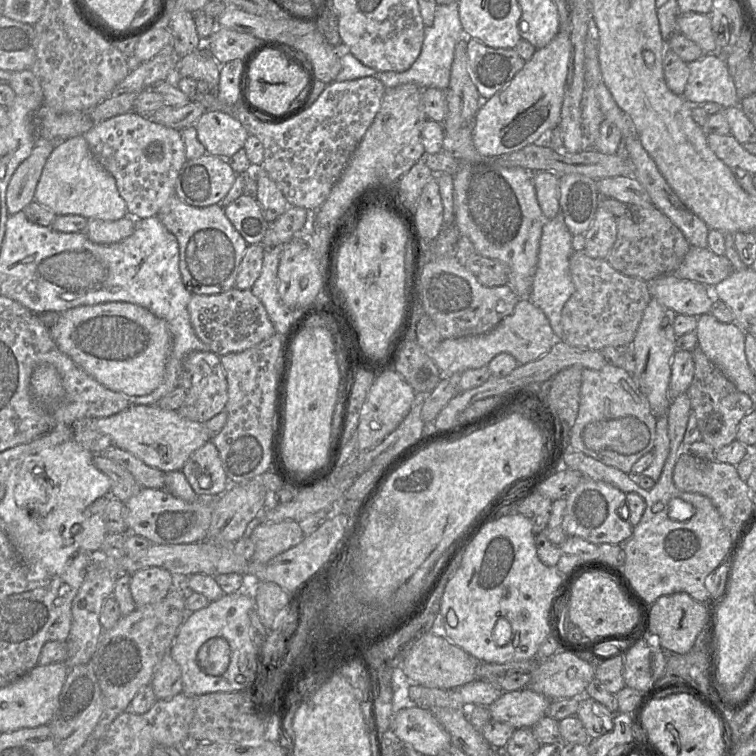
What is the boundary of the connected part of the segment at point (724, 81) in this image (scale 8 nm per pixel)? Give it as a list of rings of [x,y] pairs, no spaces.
[[[708,53],[689,62],[690,75],[683,97],[690,103],[716,102],[723,108],[740,106],[734,81],[724,58]]]

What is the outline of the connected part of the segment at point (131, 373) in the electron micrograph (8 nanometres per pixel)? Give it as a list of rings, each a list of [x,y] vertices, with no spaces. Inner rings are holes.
[[[129,302],[71,308],[59,314],[57,322],[50,327],[50,333],[58,348],[83,371],[106,388],[131,398],[147,395],[161,384],[172,347],[167,324],[148,309]]]

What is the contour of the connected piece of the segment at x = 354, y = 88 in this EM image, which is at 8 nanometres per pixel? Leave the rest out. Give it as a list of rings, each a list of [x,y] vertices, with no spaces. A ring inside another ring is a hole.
[[[377,76],[326,84],[318,99],[300,115],[283,124],[262,123],[255,119],[237,101],[235,107],[220,106],[216,91],[202,93],[196,91],[193,100],[202,103],[207,110],[221,110],[231,113],[244,126],[250,135],[260,139],[264,147],[264,160],[261,169],[276,183],[282,191],[288,206],[298,206],[315,212],[329,196],[333,186],[341,177],[352,154],[362,140],[367,129],[377,115],[386,88]]]

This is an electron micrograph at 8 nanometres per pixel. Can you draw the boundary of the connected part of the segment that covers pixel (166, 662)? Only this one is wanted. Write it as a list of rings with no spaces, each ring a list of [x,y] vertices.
[[[167,652],[155,670],[150,682],[157,700],[183,693],[181,668]]]

